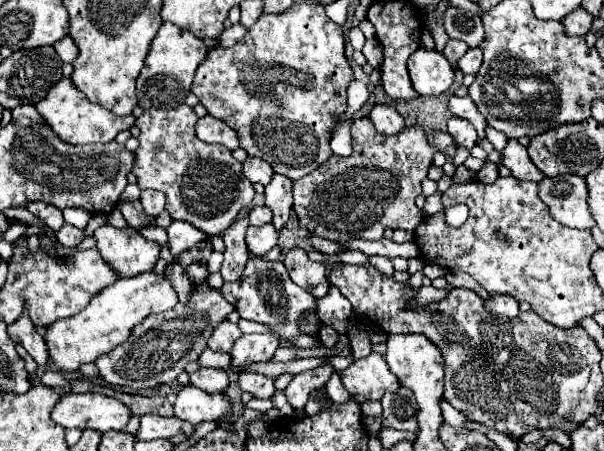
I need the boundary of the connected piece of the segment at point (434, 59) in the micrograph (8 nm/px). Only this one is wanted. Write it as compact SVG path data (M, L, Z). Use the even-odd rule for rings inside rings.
M419 47L407 63L411 83L419 95L441 95L453 83L453 67L439 51Z

